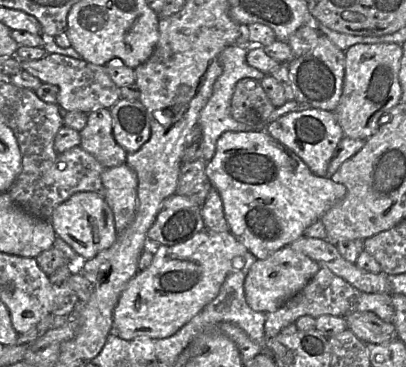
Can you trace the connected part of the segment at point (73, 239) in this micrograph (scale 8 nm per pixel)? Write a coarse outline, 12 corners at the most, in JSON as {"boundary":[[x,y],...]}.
{"boundary":[[79,192],[50,222],[84,260],[118,236],[103,195]]}

